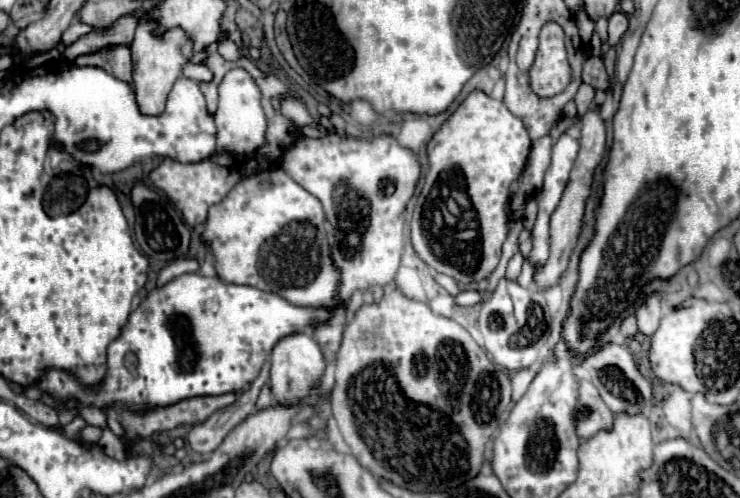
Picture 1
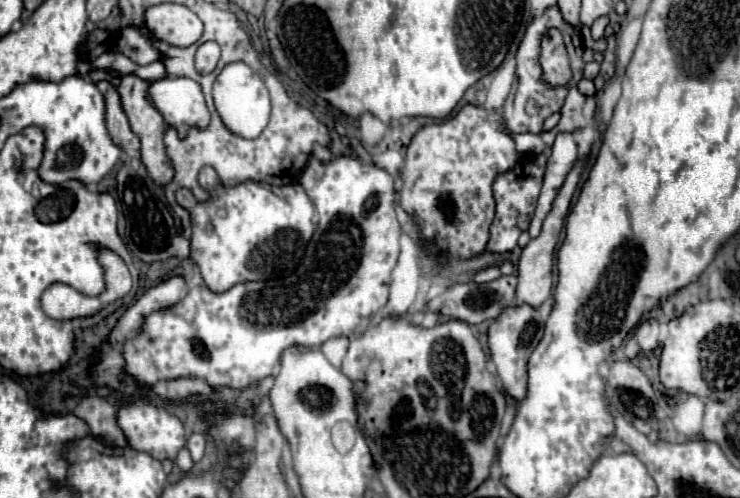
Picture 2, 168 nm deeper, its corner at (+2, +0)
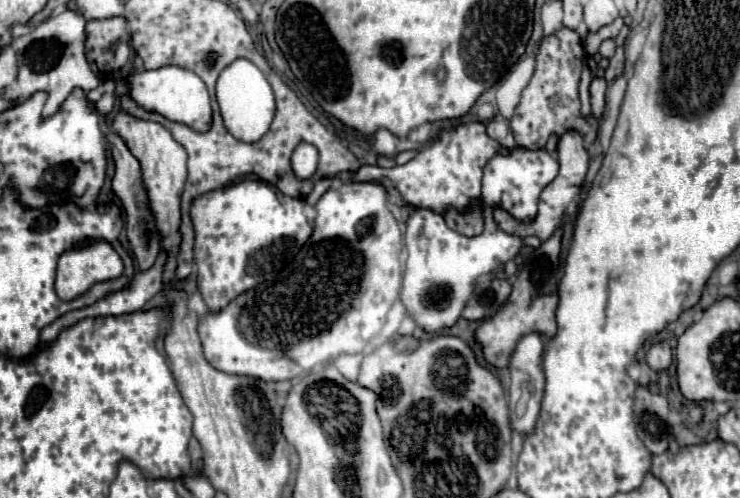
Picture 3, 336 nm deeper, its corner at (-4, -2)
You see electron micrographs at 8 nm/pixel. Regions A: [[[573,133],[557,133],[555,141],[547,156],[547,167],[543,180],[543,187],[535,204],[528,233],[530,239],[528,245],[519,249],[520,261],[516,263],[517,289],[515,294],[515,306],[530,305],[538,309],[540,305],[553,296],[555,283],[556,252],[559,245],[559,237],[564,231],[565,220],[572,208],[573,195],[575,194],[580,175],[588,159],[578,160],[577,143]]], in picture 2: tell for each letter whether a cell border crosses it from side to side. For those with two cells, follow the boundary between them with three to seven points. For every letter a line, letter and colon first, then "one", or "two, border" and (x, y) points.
A: two, border (577, 159), (558, 189), (551, 207), (543, 219), (540, 231), (532, 238)

